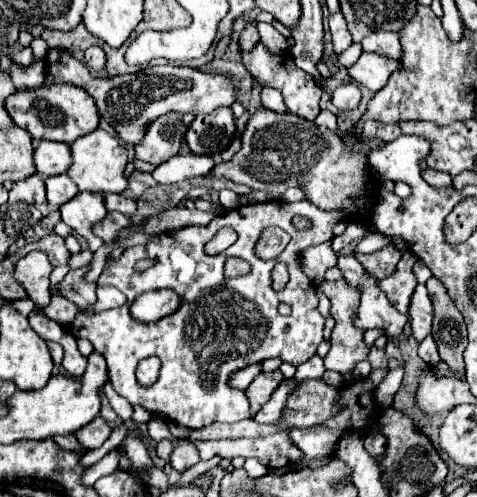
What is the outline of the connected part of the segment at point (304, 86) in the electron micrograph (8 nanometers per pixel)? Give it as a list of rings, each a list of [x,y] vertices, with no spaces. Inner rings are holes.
[[[258,42],[250,52],[244,54],[244,64],[262,86],[272,86],[272,88],[280,90],[280,94],[284,96],[284,102],[288,106],[288,112],[308,118],[308,120],[314,120],[318,116],[318,112],[320,112],[318,102],[320,102],[322,90],[316,84],[312,84],[312,78],[308,78],[308,74],[304,74],[304,70],[300,70],[292,62],[292,56],[288,52],[282,52],[280,56],[276,56],[262,42]]]

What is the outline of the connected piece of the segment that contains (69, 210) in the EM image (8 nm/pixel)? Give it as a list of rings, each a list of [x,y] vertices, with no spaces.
[[[80,192],[76,198],[72,198],[72,202],[60,206],[60,214],[62,220],[88,242],[88,248],[92,252],[96,252],[104,244],[104,240],[92,232],[92,226],[104,220],[108,214],[102,194]]]

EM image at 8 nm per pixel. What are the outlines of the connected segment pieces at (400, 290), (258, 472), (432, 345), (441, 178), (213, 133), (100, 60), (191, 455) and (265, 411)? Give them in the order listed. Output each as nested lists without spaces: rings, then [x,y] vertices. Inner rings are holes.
[[[404,250],[402,260],[398,262],[396,274],[380,280],[380,290],[388,296],[388,300],[404,314],[408,314],[408,306],[410,306],[410,296],[416,288],[416,276],[412,272],[412,266],[416,262],[416,254],[412,254],[410,250]]]
[[[248,458],[246,464],[244,464],[244,470],[248,472],[250,478],[258,478],[258,476],[264,476],[268,474],[268,468],[264,464],[260,464],[256,458]]]
[[[426,336],[424,342],[420,342],[418,356],[420,356],[428,366],[434,366],[434,364],[440,362],[440,356],[438,356],[438,350],[436,350],[436,342],[434,342],[432,336]]]
[[[432,168],[424,170],[424,172],[422,172],[422,176],[424,176],[424,180],[426,180],[430,186],[434,186],[434,188],[452,186],[452,178],[448,178],[448,174],[440,174],[440,172],[432,170]]]
[[[216,108],[210,114],[198,114],[184,140],[192,154],[216,156],[226,150],[236,136],[236,122],[230,108]]]
[[[92,46],[92,48],[88,48],[86,52],[84,52],[84,60],[86,60],[86,64],[92,68],[92,70],[96,70],[96,72],[102,72],[104,70],[104,66],[106,66],[106,54],[104,54],[104,50],[102,48],[98,48],[98,46]]]
[[[182,444],[182,446],[174,448],[174,452],[170,456],[170,464],[178,472],[184,472],[184,470],[192,468],[194,464],[198,464],[198,450],[192,444]]]
[[[286,378],[282,380],[282,384],[276,388],[276,392],[272,394],[272,398],[268,400],[268,404],[254,416],[256,422],[260,424],[278,424],[280,418],[282,418],[282,412],[286,408],[286,400],[288,396],[300,386],[298,380],[294,378]]]

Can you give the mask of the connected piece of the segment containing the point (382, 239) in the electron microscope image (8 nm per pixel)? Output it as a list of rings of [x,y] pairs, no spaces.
[[[368,234],[368,236],[364,236],[362,240],[360,240],[360,244],[354,248],[354,252],[358,254],[358,252],[374,252],[374,250],[380,250],[382,246],[388,246],[388,244],[392,244],[390,242],[390,238],[388,236],[384,236],[384,234]]]

